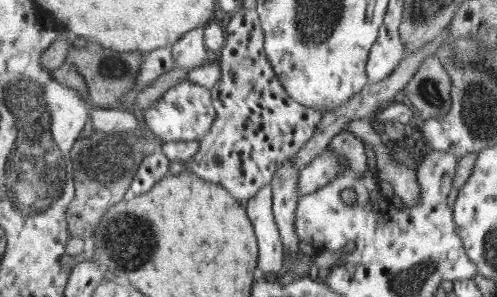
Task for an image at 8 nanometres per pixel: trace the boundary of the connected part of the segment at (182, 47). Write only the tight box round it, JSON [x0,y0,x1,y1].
[172,28,219,71]

